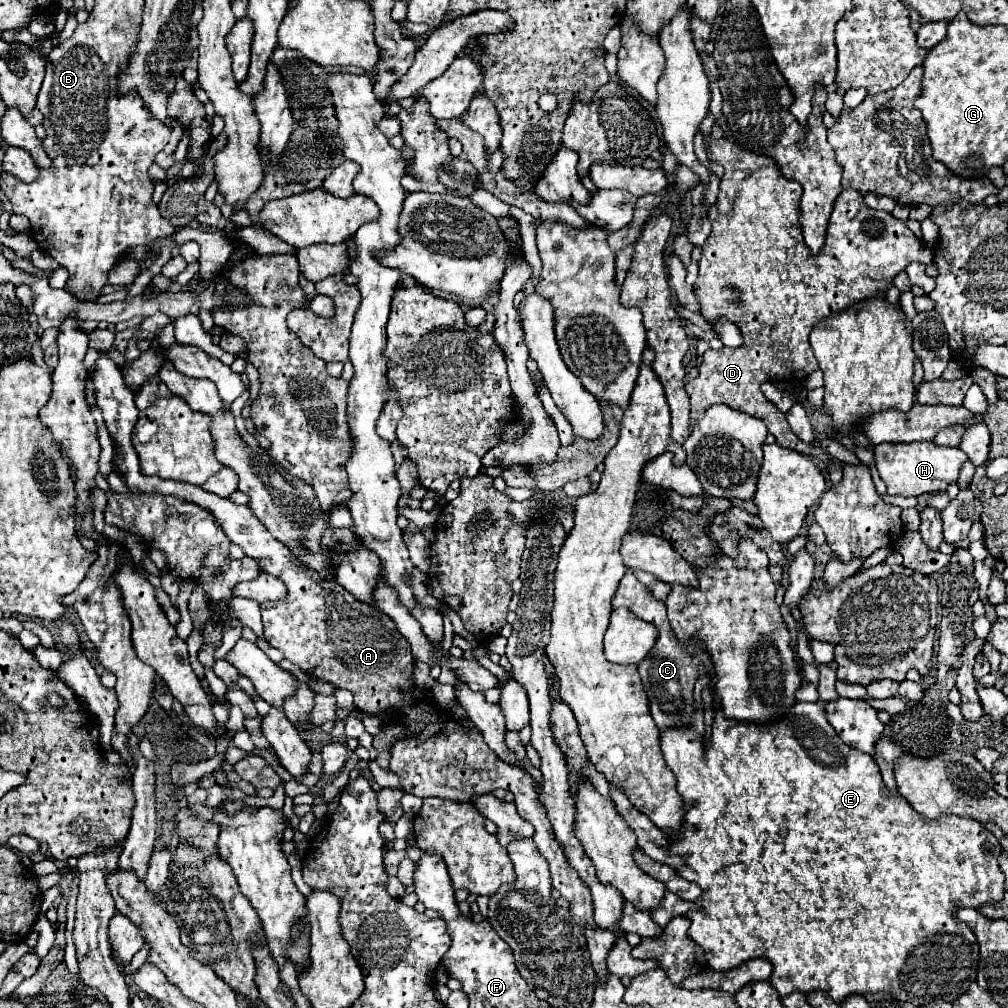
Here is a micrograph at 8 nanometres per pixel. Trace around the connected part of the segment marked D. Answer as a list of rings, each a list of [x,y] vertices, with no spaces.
[[[707,135],[705,141],[709,159],[717,161],[725,169],[725,173],[721,177],[721,191],[717,199],[719,215],[713,221],[711,235],[701,247],[703,253],[699,257],[699,277],[695,281],[695,293],[701,301],[701,313],[709,321],[723,317],[737,325],[745,339],[745,345],[739,349],[725,347],[719,351],[707,351],[703,355],[699,375],[685,385],[691,401],[691,419],[697,421],[709,405],[729,405],[735,411],[761,419],[767,425],[769,433],[775,435],[779,445],[827,461],[831,457],[829,453],[823,453],[823,449],[819,447],[805,445],[791,431],[785,413],[779,411],[771,401],[767,401],[759,391],[761,383],[779,381],[789,387],[801,385],[813,371],[819,369],[809,345],[809,331],[813,329],[813,325],[817,325],[821,319],[827,319],[827,315],[847,309],[849,305],[869,295],[883,295],[893,283],[893,277],[905,271],[911,261],[921,261],[923,265],[933,263],[933,251],[923,249],[921,241],[909,231],[909,227],[903,221],[895,219],[891,213],[873,211],[871,207],[867,207],[859,191],[841,191],[829,217],[827,241],[821,251],[813,255],[805,245],[799,229],[801,185],[797,181],[785,179],[779,173],[773,157],[769,155],[745,151],[729,139],[713,139],[711,135]]]

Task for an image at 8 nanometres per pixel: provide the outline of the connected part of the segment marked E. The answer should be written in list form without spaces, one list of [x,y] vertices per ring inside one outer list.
[[[715,701],[715,719],[713,719],[713,733],[709,739],[703,741],[703,717],[701,705],[695,709],[695,717],[689,727],[681,729],[665,729],[661,733],[661,749],[669,769],[677,777],[677,791],[685,803],[685,817],[677,837],[669,839],[669,853],[681,855],[683,865],[677,873],[681,877],[697,883],[703,893],[695,901],[697,911],[687,913],[691,919],[689,937],[703,949],[707,963],[715,971],[729,971],[743,961],[765,957],[773,965],[771,985],[779,991],[781,997],[789,995],[791,991],[799,989],[809,993],[813,989],[821,989],[831,995],[833,1001],[841,1003],[847,995],[853,993],[891,993],[891,995],[905,995],[907,1001],[917,1005],[925,1005],[937,999],[943,1001],[957,1001],[959,993],[965,993],[967,987],[977,977],[979,965],[979,945],[971,929],[955,917],[955,909],[961,905],[985,905],[985,903],[999,903],[1005,893],[1005,875],[999,869],[999,853],[1001,845],[991,831],[987,831],[979,821],[955,815],[941,815],[937,819],[927,819],[915,813],[901,793],[893,793],[883,785],[879,767],[875,765],[873,757],[845,745],[835,729],[831,729],[825,709],[817,703],[795,703],[789,715],[781,721],[773,721],[767,725],[757,723],[743,723],[731,721],[721,713],[719,703]]]

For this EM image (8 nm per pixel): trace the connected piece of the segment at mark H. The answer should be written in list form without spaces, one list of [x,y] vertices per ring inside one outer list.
[[[933,441],[919,443],[881,443],[875,447],[875,467],[879,477],[887,483],[889,495],[913,495],[923,493],[941,493],[947,491],[951,481],[957,481],[961,465],[967,461],[967,455],[959,447],[939,447]]]

